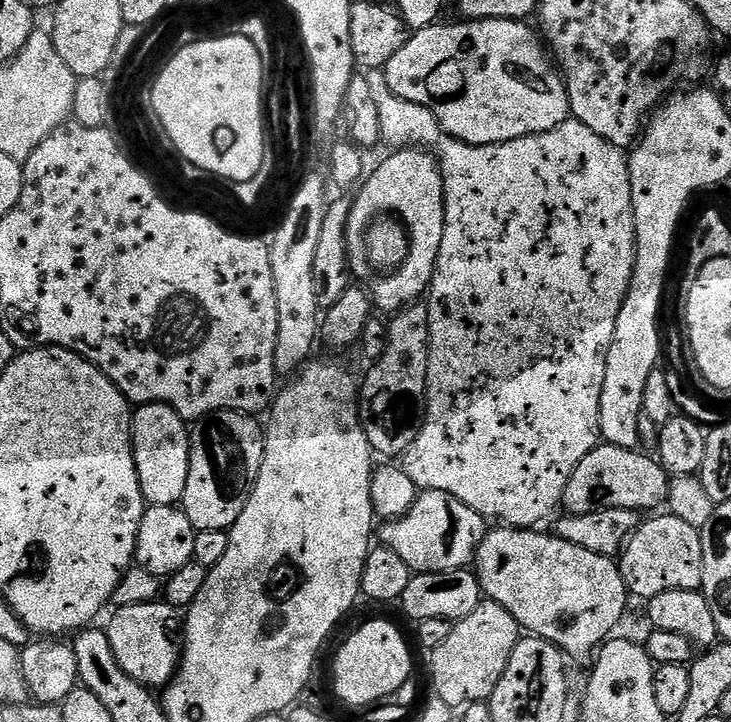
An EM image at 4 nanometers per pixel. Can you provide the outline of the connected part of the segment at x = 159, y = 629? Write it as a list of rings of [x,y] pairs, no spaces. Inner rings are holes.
[[[153,602],[116,608],[112,621],[106,624],[110,646],[118,666],[130,678],[149,690],[160,690],[175,677],[182,655],[182,616],[167,602]]]

